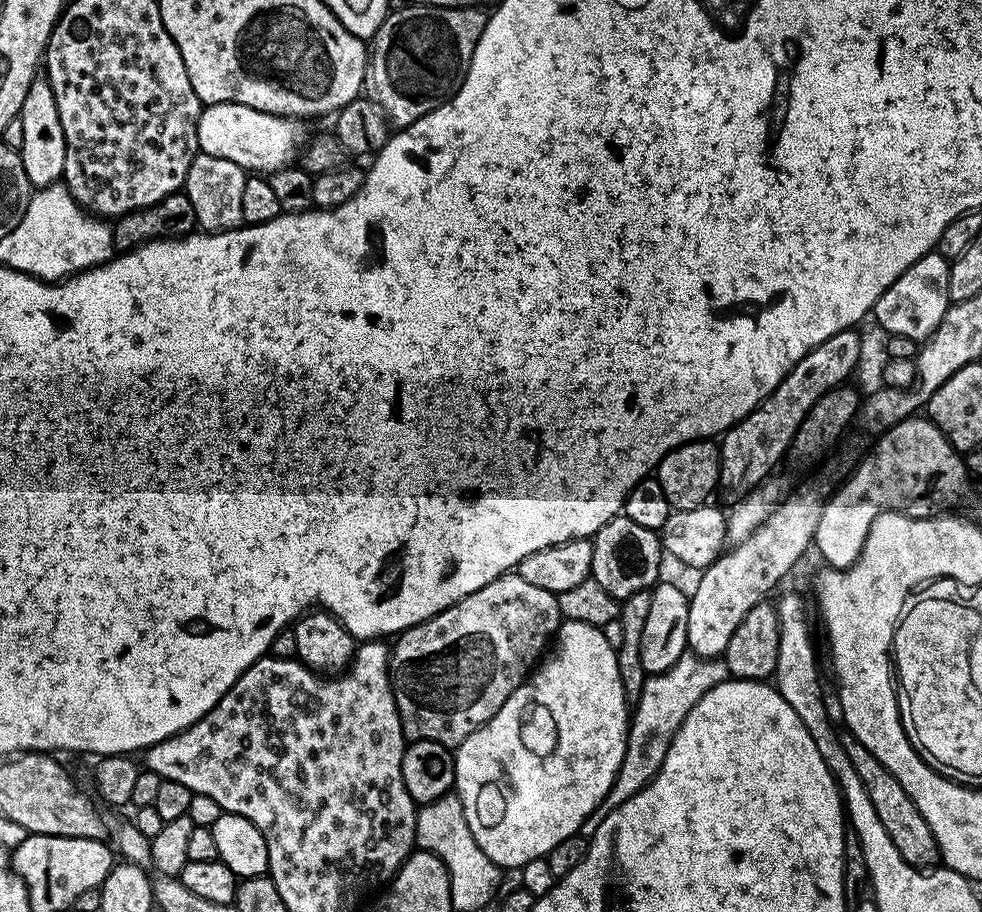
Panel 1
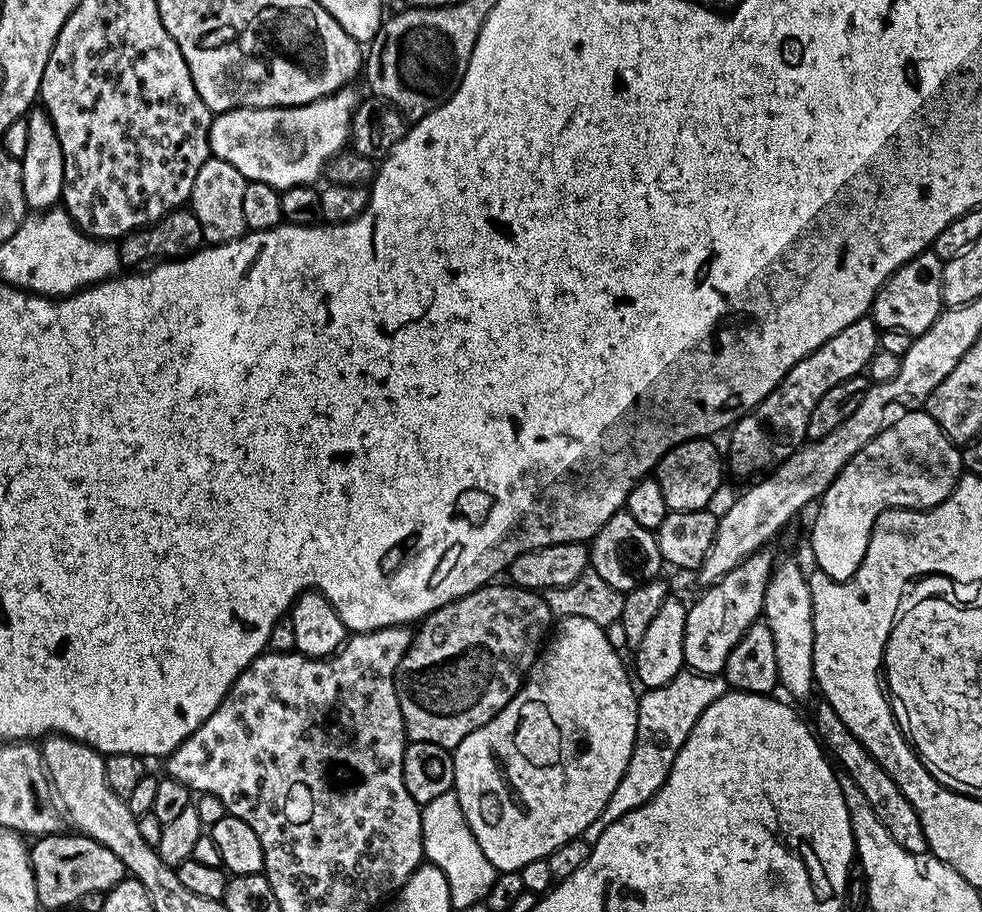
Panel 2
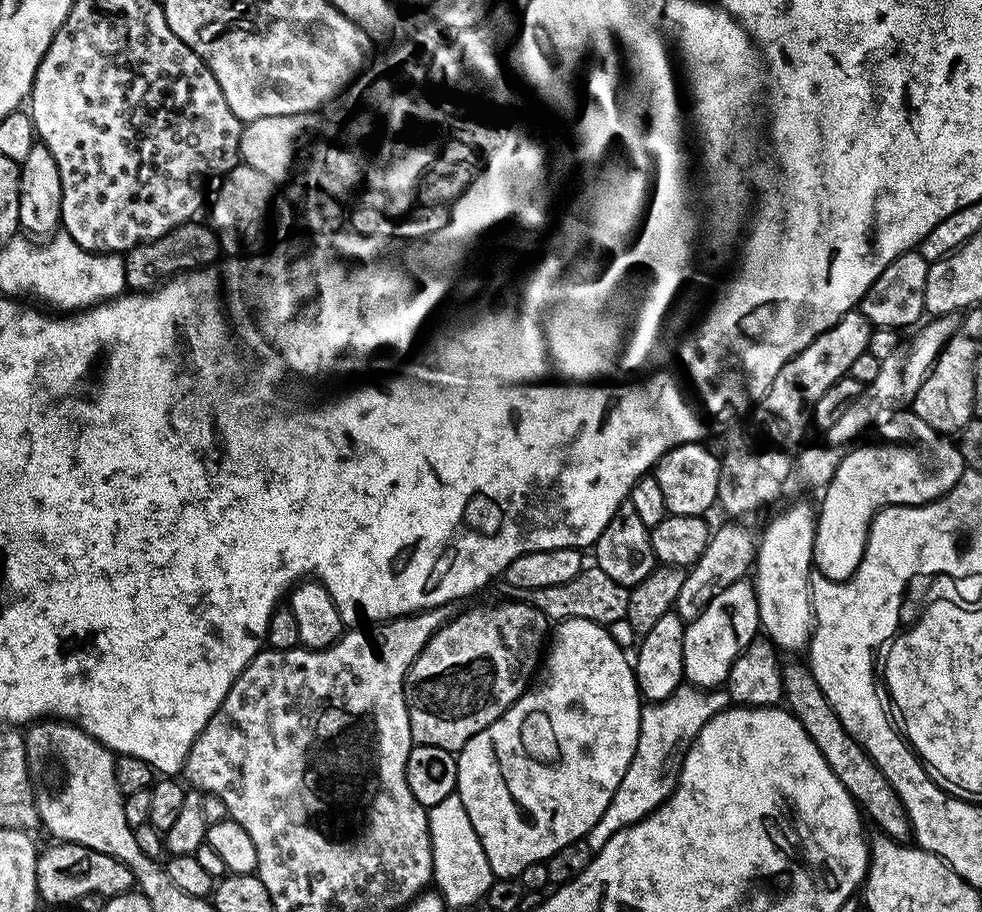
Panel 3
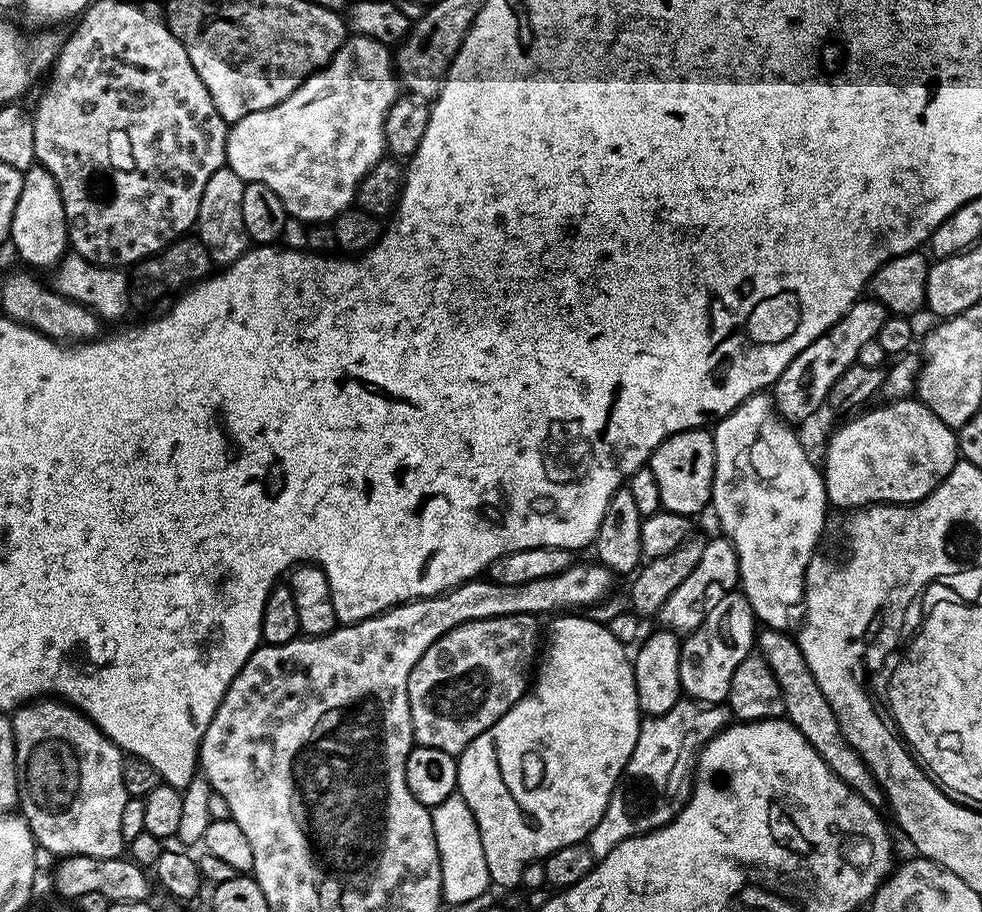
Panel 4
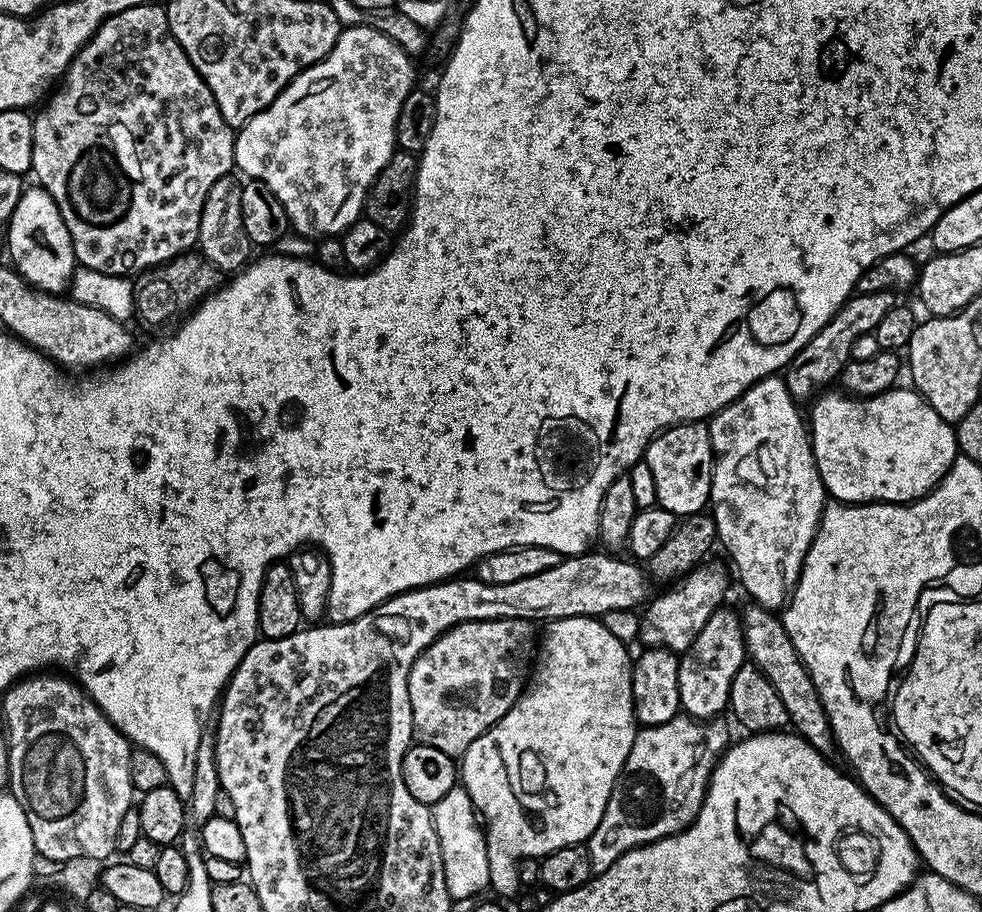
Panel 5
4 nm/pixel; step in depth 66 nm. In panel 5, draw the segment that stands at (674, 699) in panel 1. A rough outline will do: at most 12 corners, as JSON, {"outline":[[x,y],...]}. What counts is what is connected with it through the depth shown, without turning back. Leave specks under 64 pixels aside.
{"outline":[[728,724],[637,731],[593,873],[692,825]]}

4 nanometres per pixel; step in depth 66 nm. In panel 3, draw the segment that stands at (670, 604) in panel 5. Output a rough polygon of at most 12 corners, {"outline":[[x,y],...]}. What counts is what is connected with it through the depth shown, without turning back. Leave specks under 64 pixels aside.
{"outline":[[728,522],[687,569],[674,611],[687,622],[745,579],[758,543]]}

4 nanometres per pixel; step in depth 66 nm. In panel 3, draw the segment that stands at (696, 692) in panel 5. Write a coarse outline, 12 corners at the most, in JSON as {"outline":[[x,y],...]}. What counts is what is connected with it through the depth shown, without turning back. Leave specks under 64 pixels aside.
{"outline":[[726,586],[684,629],[684,680],[716,690],[761,631],[756,588]]}

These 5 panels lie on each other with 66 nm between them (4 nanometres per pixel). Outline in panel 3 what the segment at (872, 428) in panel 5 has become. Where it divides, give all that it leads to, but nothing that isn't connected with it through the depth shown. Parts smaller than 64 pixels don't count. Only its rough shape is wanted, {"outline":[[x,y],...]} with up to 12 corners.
{"outline":[[915,411],[845,451],[818,504],[812,562],[849,580],[881,508],[950,487]]}

